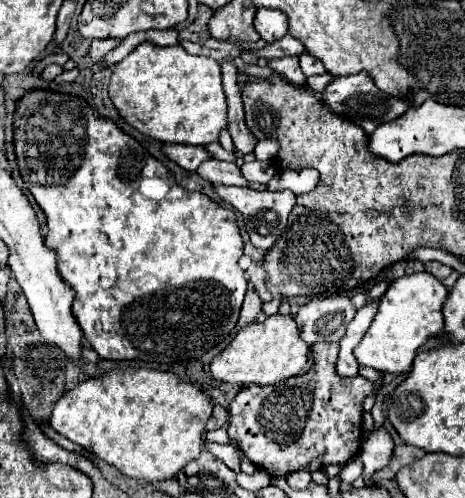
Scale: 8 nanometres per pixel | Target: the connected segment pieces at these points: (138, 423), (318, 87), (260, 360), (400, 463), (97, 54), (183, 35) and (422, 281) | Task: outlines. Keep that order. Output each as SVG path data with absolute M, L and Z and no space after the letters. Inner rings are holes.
M114 368L108 374L90 378L66 392L54 406L50 426L64 438L80 444L96 458L118 468L124 476L156 482L176 476L188 462L200 456L200 436L212 414L210 398L196 386L178 380L172 372L148 368Z
M322 74L320 78L318 76L314 76L314 78L308 78L308 86L310 86L310 90L314 90L314 92L322 92L324 90L324 86L332 80L334 76L332 74Z
M274 314L260 324L250 324L242 328L236 338L226 346L226 350L212 360L210 372L212 378L220 382L232 382L240 386L268 386L298 374L306 374L310 366L312 350L308 344L304 344L304 340L300 340L294 318Z
M408 444L396 446L396 450L394 450L394 458L392 458L392 462L390 462L388 468L390 468L392 474L396 474L400 468L412 464L416 458L420 458L420 456L424 456L424 454L426 454L426 450L412 448L412 446L408 446Z
M92 40L92 46L90 46L92 62L98 62L104 54L114 50L118 44L120 44L120 40Z
M200 6L196 20L188 28L180 30L180 40L190 40L190 42L198 42L198 44L206 42L210 38L208 36L208 18L210 18L210 14L212 12L206 6Z
M418 272L394 280L384 292L384 296L380 298L376 318L372 320L368 332L354 348L354 356L358 364L380 372L392 372L392 374L408 372L416 356L416 350L428 338L442 332L444 328L442 304L446 296L448 290L444 288L444 284L438 284L438 280L428 272Z

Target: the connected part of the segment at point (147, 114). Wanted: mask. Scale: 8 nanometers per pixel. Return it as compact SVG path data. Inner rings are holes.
M152 42L138 44L122 62L114 66L108 96L114 102L118 114L144 136L150 136L168 144L194 144L204 146L218 140L222 128L226 128L226 96L222 90L220 64L206 56L192 56L180 44L156 46Z

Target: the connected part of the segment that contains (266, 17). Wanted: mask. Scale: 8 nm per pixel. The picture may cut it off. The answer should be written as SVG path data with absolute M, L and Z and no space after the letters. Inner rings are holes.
M258 10L254 16L254 28L262 40L274 42L288 32L288 18L284 16L284 12Z

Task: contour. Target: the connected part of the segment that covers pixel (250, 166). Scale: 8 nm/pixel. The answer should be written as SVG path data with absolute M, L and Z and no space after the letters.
M254 160L254 162L244 162L244 164L240 166L240 172L242 172L242 176L244 176L246 180L250 180L250 182L268 184L270 178L272 178L274 172L276 172L276 166L274 166L272 162L258 162L258 160Z

